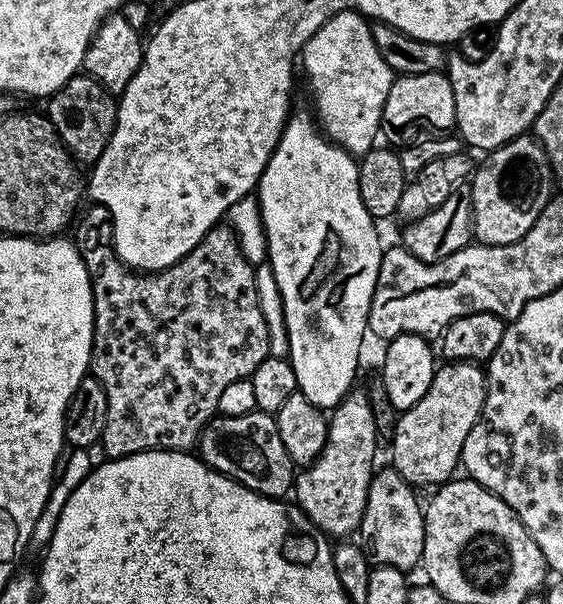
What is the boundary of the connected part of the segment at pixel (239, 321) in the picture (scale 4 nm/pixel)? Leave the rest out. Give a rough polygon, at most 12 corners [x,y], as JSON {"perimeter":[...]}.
{"perimeter":[[111,214],[73,241],[108,459],[190,451],[268,358],[227,224],[136,272]]}

